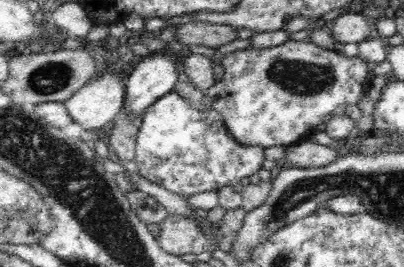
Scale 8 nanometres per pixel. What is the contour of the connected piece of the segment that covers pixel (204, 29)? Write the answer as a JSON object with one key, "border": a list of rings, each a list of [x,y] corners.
{"border":[[[191,21],[177,29],[178,41],[186,45],[205,46],[218,49],[237,40],[238,28],[231,25],[219,25],[207,22]]]}

